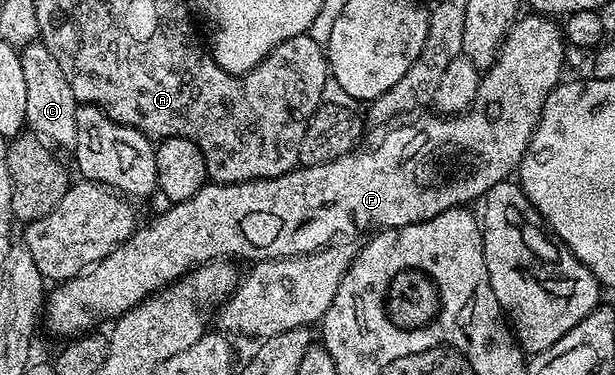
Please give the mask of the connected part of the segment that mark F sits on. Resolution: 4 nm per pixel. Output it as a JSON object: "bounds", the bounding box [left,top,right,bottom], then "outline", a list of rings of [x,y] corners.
{"bounds":[43,16,567,340],"outline":[[[545,16],[529,17],[533,18],[522,17],[520,20],[514,22],[513,27],[511,27],[511,29],[509,30],[509,35],[507,35],[505,38],[505,43],[501,46],[501,52],[497,55],[496,62],[494,62],[488,70],[484,71],[481,83],[479,84],[479,88],[477,89],[477,95],[475,96],[475,100],[473,101],[472,106],[470,106],[464,114],[454,114],[452,116],[432,116],[433,118],[419,118],[423,116],[414,117],[414,122],[405,122],[402,124],[402,126],[394,125],[392,128],[386,129],[384,131],[384,133],[386,134],[383,135],[382,138],[379,139],[378,142],[370,148],[370,150],[361,150],[362,148],[357,148],[348,154],[344,154],[342,158],[336,158],[335,160],[331,160],[327,164],[319,164],[318,166],[301,166],[300,168],[296,170],[291,170],[289,171],[289,173],[284,174],[283,176],[279,176],[278,178],[261,178],[258,182],[206,184],[201,191],[199,191],[195,196],[191,196],[190,198],[188,198],[186,202],[179,202],[170,205],[168,207],[170,210],[167,211],[166,214],[161,214],[158,216],[158,218],[151,219],[150,222],[146,224],[146,226],[145,223],[138,225],[137,229],[133,231],[132,236],[127,239],[127,241],[121,242],[118,246],[115,247],[114,250],[111,251],[111,253],[107,255],[107,257],[99,260],[97,263],[95,263],[95,265],[89,267],[88,270],[82,270],[81,273],[75,275],[73,278],[67,278],[63,282],[56,283],[56,285],[54,285],[52,289],[48,291],[47,297],[43,302],[44,329],[46,326],[46,328],[49,329],[51,333],[58,334],[58,336],[61,337],[61,340],[68,339],[70,336],[80,336],[94,329],[93,321],[95,321],[96,318],[105,317],[109,318],[108,320],[116,320],[120,318],[122,314],[125,314],[127,311],[132,310],[133,307],[139,305],[140,302],[145,301],[146,298],[164,290],[166,286],[176,282],[177,279],[181,278],[185,274],[188,274],[190,270],[206,262],[215,262],[218,260],[238,260],[237,258],[253,258],[249,260],[268,260],[270,258],[298,258],[301,254],[314,254],[315,251],[323,249],[324,246],[330,245],[338,241],[338,239],[340,239],[342,236],[349,236],[345,234],[353,234],[356,232],[356,230],[365,230],[368,228],[368,226],[377,226],[373,228],[392,228],[394,226],[406,226],[407,224],[415,224],[416,222],[422,222],[423,220],[427,220],[428,218],[434,218],[435,216],[439,216],[443,212],[447,212],[448,210],[450,210],[451,208],[455,208],[456,206],[464,207],[466,204],[473,204],[469,202],[475,201],[476,198],[477,201],[484,199],[485,193],[489,191],[491,187],[493,187],[495,184],[499,184],[500,182],[506,181],[506,179],[508,179],[510,175],[512,175],[509,173],[511,173],[512,170],[514,173],[514,171],[516,171],[518,167],[520,167],[521,161],[523,160],[523,156],[525,155],[525,153],[527,152],[527,148],[529,147],[529,142],[533,139],[533,133],[535,132],[535,128],[537,127],[537,125],[539,124],[539,120],[541,119],[541,113],[543,112],[543,108],[545,107],[545,101],[547,100],[547,96],[552,92],[552,90],[555,89],[556,86],[558,86],[558,84],[562,81],[563,78],[563,75],[561,75],[561,69],[563,69],[565,66],[565,50],[567,51],[567,43],[563,37],[562,31],[559,29],[558,23],[556,26],[556,24],[553,23],[556,21],[550,20],[548,17]]]}

